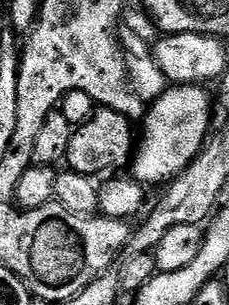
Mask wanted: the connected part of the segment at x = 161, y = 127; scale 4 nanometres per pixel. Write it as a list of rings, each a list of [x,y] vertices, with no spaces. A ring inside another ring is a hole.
[[[197,85],[167,88],[162,97],[149,106],[140,129],[140,140],[132,157],[132,176],[143,186],[165,186],[178,177],[196,159],[202,144],[212,132],[212,97]]]

